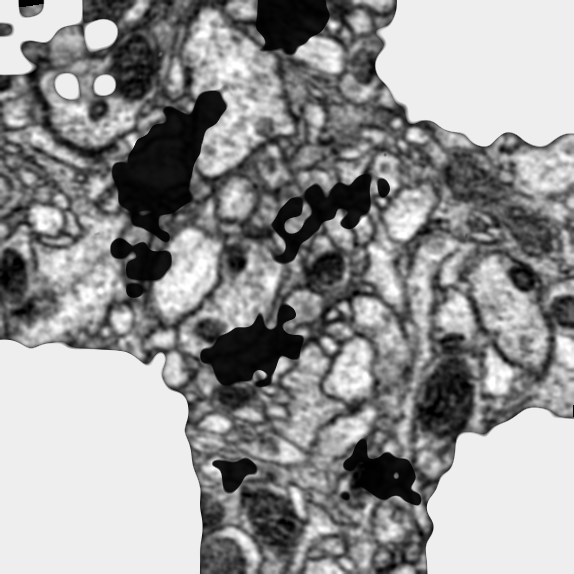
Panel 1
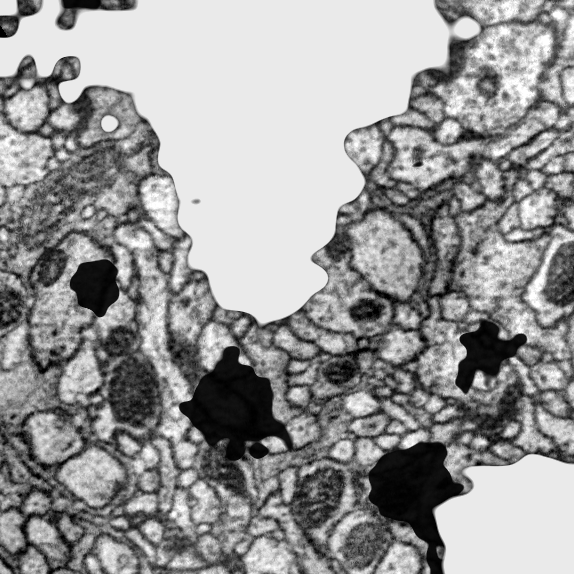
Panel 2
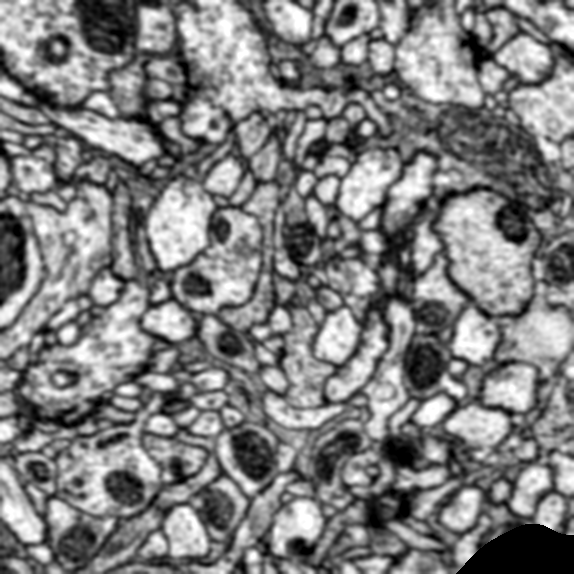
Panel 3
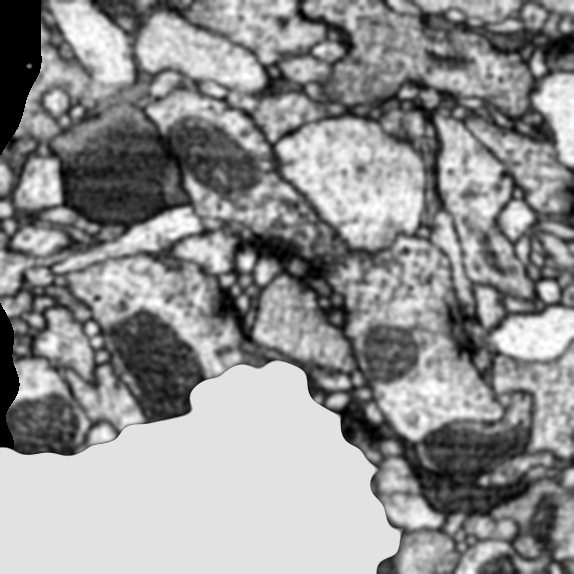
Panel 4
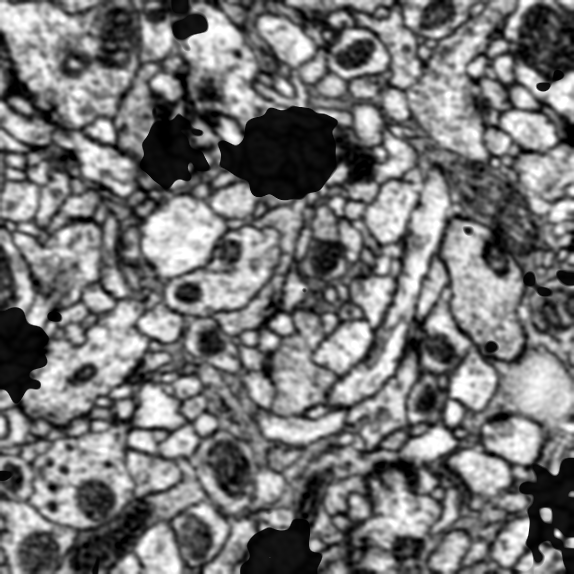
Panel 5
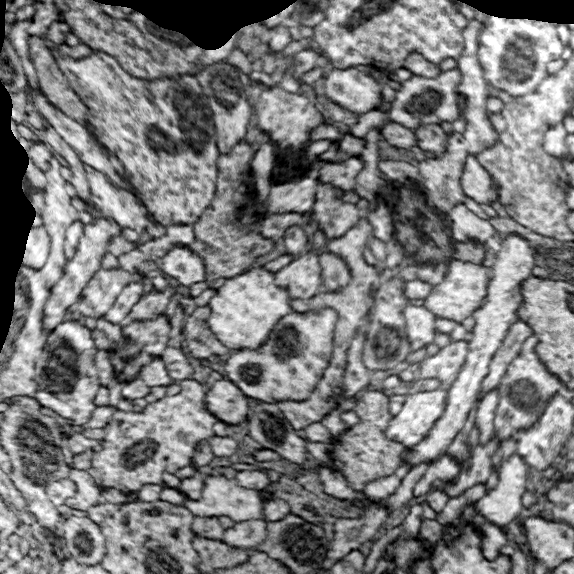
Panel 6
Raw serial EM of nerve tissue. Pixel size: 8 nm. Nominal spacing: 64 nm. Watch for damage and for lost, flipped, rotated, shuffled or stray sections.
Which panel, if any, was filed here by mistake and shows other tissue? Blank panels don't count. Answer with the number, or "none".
4

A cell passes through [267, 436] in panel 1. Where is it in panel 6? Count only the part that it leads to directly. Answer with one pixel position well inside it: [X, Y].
[406, 490]

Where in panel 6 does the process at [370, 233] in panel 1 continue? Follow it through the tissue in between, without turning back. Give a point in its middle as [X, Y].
[416, 290]

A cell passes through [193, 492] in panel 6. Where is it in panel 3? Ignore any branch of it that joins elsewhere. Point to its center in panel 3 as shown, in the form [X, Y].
[129, 404]

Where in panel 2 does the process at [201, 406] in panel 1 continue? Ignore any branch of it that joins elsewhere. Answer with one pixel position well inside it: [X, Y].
[395, 412]

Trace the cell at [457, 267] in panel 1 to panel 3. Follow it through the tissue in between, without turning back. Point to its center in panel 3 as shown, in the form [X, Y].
[426, 245]

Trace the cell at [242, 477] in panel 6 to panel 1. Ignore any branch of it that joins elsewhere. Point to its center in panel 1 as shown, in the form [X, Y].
[216, 423]

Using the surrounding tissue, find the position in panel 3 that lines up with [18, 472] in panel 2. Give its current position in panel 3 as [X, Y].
[543, 420]

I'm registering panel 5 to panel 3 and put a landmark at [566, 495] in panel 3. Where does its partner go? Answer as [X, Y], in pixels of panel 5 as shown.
[547, 550]

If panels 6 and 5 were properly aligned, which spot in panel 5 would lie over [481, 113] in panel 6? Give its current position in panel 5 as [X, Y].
[407, 58]

